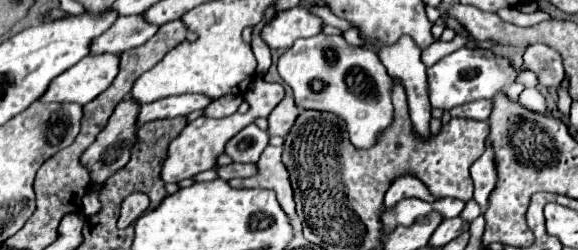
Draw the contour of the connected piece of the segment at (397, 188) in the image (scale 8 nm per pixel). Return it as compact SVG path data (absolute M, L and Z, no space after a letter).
M401 176L387 190L385 208L393 208L393 204L397 204L397 200L403 200L403 198L409 198L409 196L417 196L419 200L437 200L435 196L429 194L429 190L425 188L423 182L419 182L413 176Z

